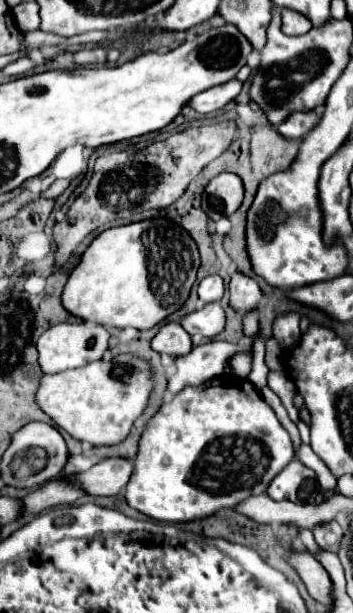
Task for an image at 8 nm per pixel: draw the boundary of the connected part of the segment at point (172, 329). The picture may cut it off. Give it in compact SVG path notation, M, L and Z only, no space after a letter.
M169 322L157 332L157 336L151 342L151 348L159 354L185 356L185 354L189 354L193 344L191 344L191 336L183 330L181 324Z

